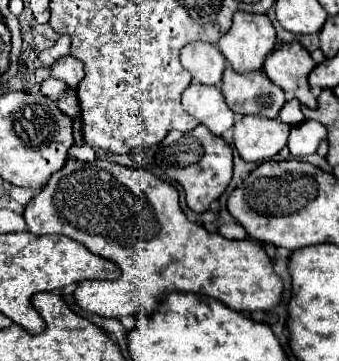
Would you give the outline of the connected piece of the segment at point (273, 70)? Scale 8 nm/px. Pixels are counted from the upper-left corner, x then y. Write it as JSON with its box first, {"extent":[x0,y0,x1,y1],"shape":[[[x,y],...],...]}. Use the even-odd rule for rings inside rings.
{"extent":[263,43,317,109],"shape":[[[283,43],[271,55],[267,55],[263,71],[283,91],[291,91],[309,109],[317,107],[317,101],[309,89],[307,75],[315,67],[309,51],[299,43]]]}

